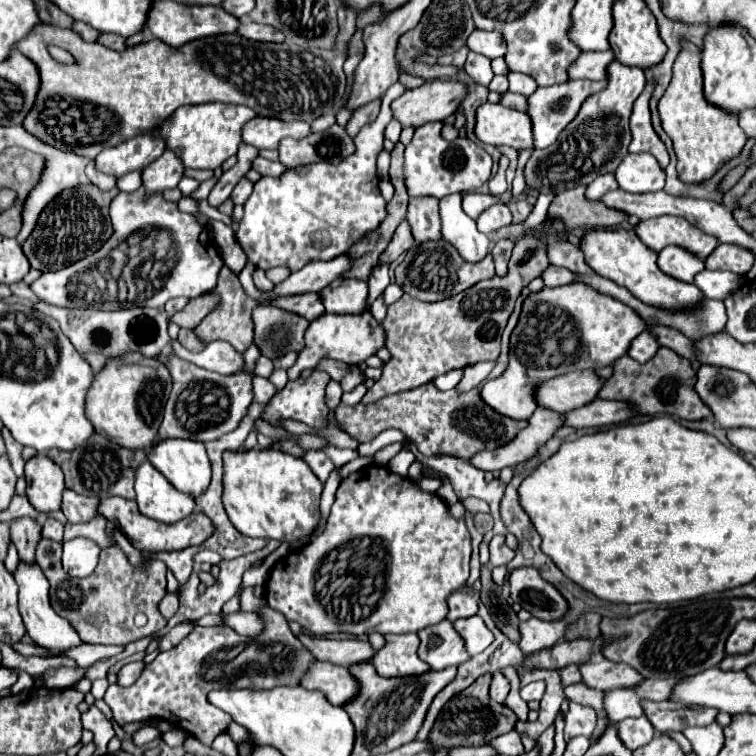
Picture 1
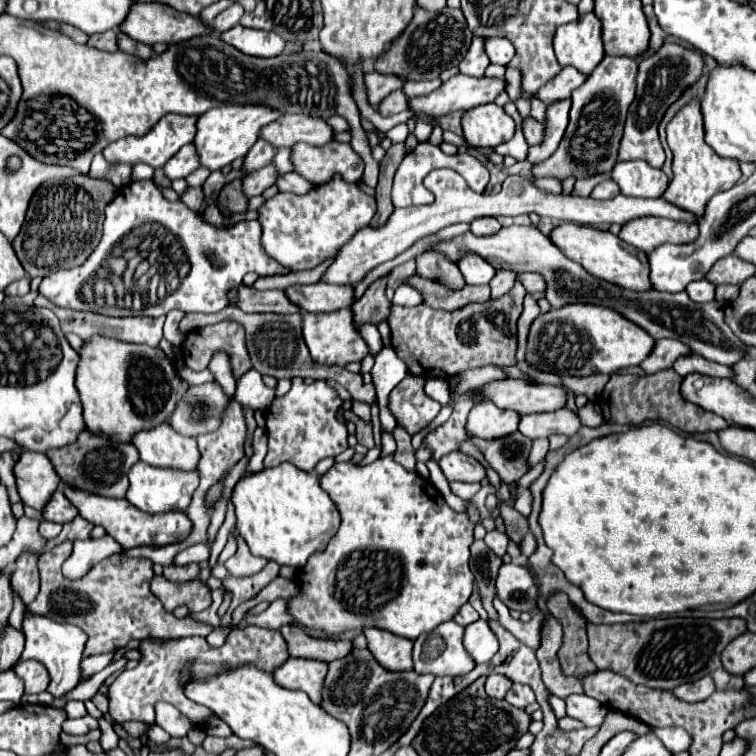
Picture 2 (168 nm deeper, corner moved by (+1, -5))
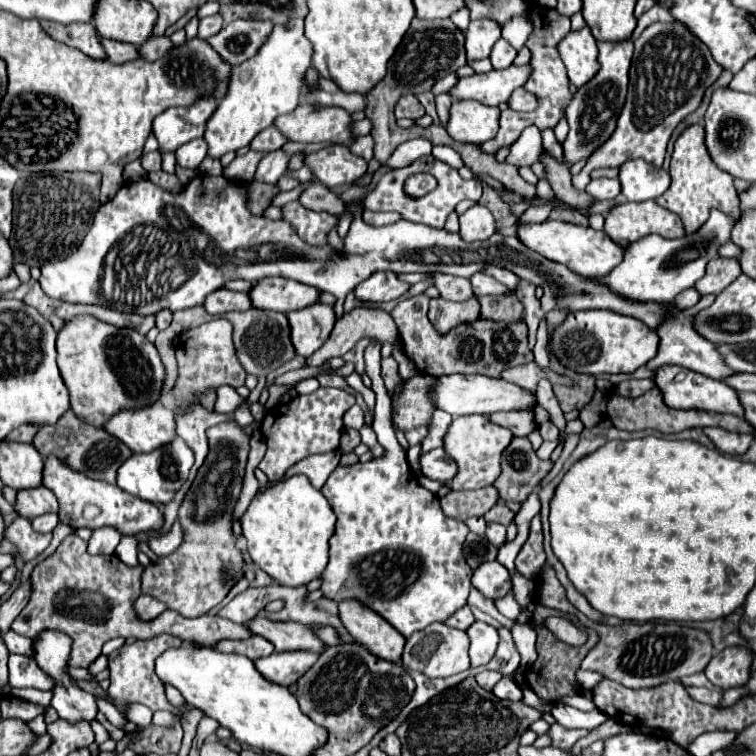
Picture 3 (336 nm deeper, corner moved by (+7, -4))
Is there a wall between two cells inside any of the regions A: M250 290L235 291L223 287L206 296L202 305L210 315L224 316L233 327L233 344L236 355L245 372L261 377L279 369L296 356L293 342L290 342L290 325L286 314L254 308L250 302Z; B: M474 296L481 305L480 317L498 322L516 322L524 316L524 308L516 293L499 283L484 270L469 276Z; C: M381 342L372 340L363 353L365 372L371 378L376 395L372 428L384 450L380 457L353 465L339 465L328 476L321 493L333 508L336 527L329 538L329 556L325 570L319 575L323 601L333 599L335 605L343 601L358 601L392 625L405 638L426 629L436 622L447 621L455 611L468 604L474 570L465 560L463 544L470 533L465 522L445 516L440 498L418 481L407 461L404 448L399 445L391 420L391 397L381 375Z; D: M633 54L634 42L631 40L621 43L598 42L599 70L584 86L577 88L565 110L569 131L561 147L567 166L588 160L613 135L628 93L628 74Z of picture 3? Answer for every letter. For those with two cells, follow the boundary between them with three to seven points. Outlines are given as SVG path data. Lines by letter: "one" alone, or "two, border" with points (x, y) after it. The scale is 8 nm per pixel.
A: two, border (253, 308), (242, 311), (230, 311), (223, 315)
B: two, border (511, 292), (499, 296), (482, 295), (479, 298)
C: one
D: one

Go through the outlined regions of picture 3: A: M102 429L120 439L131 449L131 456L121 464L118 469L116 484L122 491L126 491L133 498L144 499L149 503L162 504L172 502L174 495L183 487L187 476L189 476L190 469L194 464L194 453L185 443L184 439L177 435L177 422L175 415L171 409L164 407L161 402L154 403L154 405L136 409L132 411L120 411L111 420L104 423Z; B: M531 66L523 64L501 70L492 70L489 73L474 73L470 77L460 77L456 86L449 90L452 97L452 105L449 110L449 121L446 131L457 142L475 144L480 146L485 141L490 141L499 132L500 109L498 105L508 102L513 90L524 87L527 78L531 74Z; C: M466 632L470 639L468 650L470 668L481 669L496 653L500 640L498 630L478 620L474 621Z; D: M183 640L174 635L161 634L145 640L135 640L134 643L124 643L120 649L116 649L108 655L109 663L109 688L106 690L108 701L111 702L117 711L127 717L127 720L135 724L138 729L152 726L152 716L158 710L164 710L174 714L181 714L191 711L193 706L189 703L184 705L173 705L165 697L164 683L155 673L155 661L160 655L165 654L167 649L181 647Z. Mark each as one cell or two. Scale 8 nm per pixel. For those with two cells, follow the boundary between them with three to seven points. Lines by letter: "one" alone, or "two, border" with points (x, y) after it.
A: two, border (177, 437), (167, 445), (157, 447), (148, 452), (132, 454)
B: two, border (453, 100), (474, 99), (485, 104), (497, 106)
C: one
D: two, border (154, 711), (144, 704), (135, 702), (125, 709), (126, 715)

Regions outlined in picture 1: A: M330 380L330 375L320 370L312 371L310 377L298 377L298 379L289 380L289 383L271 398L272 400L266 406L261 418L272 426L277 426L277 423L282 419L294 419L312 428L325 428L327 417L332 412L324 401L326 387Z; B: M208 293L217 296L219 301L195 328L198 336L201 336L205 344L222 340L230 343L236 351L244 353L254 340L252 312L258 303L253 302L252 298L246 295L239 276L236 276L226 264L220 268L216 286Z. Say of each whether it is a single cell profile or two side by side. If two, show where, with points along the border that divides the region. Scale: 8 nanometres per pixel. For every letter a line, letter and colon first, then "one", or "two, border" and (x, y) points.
A: one
B: one

